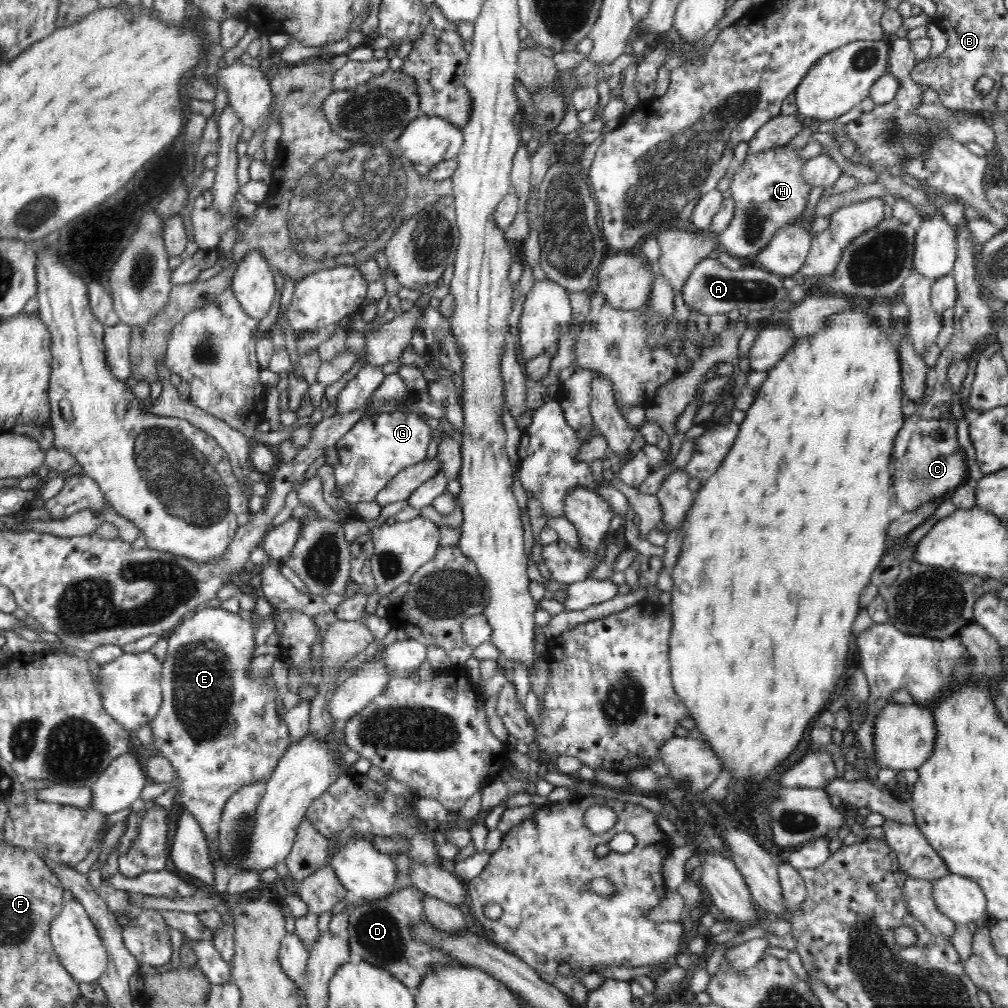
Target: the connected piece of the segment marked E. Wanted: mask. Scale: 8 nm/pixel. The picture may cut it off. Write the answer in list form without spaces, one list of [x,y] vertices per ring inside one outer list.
[[[204,608],[204,610],[198,610],[192,616],[182,621],[182,624],[172,630],[168,634],[168,655],[164,658],[161,673],[161,690],[163,693],[162,706],[158,710],[158,714],[150,720],[149,724],[153,732],[153,741],[150,749],[157,749],[159,751],[158,755],[162,755],[168,758],[168,761],[174,767],[177,772],[177,776],[180,776],[182,783],[179,785],[179,793],[181,795],[182,806],[188,809],[188,812],[197,820],[197,823],[202,827],[204,834],[207,838],[207,843],[209,846],[209,852],[213,854],[215,865],[214,865],[214,886],[215,890],[219,895],[224,894],[228,890],[228,882],[232,874],[228,873],[226,865],[224,865],[224,859],[222,855],[218,855],[216,848],[218,848],[218,828],[220,826],[220,818],[222,818],[224,806],[229,797],[231,797],[235,792],[238,792],[242,787],[250,784],[252,781],[267,781],[273,770],[276,768],[278,762],[282,759],[282,756],[287,752],[289,746],[293,743],[291,740],[291,734],[289,733],[286,721],[277,713],[277,698],[278,689],[276,689],[275,675],[261,677],[260,679],[252,679],[248,675],[247,666],[252,664],[253,652],[256,647],[256,639],[254,639],[255,629],[252,628],[252,624],[248,620],[243,620],[238,613],[229,612],[228,610],[223,610],[222,608]]]

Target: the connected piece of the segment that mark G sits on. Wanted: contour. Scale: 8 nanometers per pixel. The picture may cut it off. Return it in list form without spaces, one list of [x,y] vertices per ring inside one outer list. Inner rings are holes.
[[[396,409],[389,414],[363,417],[334,446],[338,454],[338,462],[333,466],[335,488],[342,492],[338,500],[351,510],[358,502],[374,502],[379,492],[399,472],[426,459],[430,440],[432,429],[418,412]]]

